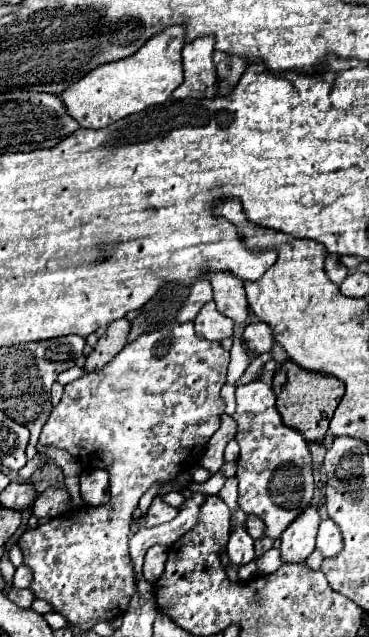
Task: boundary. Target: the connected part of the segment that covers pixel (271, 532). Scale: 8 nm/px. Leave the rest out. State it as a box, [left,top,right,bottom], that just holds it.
[232,381,314,539]

